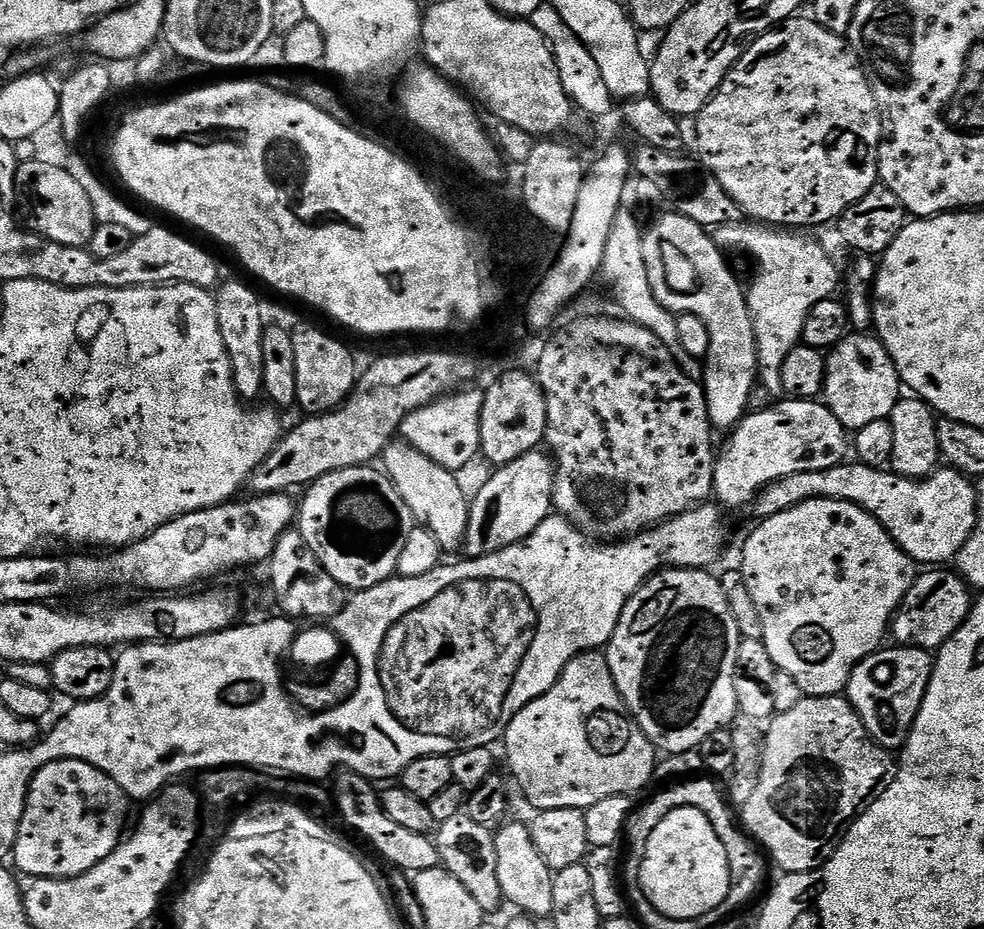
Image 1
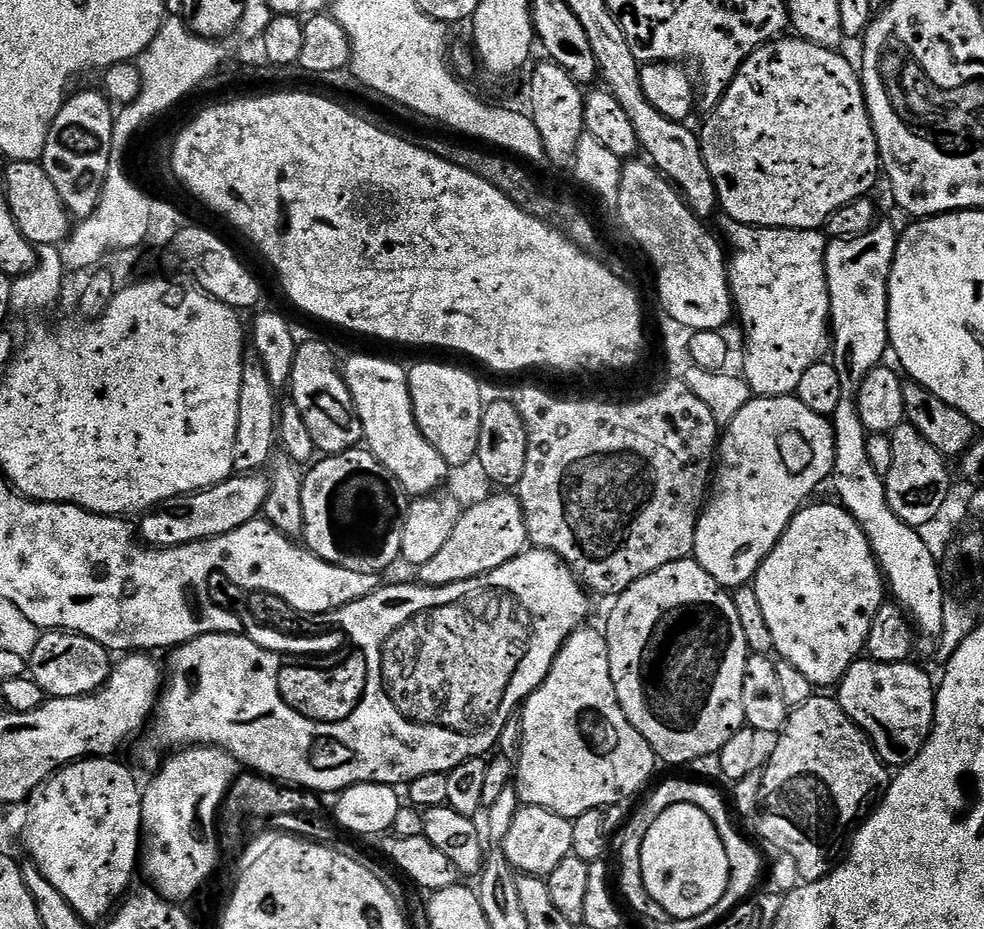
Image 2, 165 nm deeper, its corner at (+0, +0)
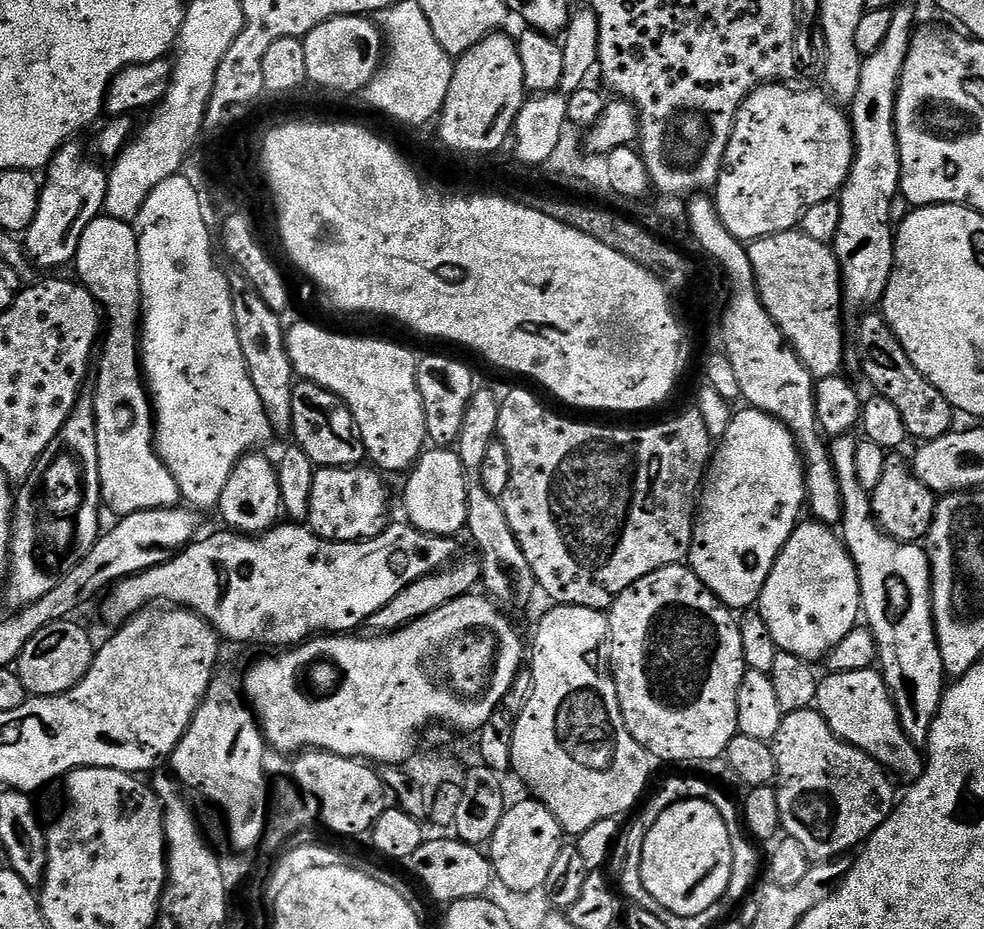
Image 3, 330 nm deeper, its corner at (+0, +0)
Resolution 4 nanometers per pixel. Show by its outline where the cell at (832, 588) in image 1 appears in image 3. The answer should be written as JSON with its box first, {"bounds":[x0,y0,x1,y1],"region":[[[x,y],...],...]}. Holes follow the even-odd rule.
{"bounds":[758,518,862,662],"region":[[[815,518],[797,523],[790,534],[786,546],[778,554],[766,586],[760,591],[758,611],[760,617],[770,626],[770,638],[774,638],[777,649],[789,652],[809,662],[823,661],[850,630],[854,630],[862,620],[860,607],[860,579],[856,573],[856,563],[848,552],[848,547],[838,535],[835,527],[821,524]]]}

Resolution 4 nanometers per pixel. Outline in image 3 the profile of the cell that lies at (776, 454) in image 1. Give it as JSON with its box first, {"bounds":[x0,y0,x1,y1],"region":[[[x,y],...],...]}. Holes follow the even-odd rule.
{"bounds":[687,406,806,610],"region":[[[751,406],[745,409],[733,415],[724,436],[715,445],[714,459],[709,463],[698,497],[696,528],[687,558],[696,577],[733,610],[751,609],[759,601],[778,554],[796,529],[800,511],[806,508],[806,465],[795,436],[770,414]]]}

